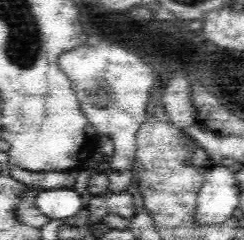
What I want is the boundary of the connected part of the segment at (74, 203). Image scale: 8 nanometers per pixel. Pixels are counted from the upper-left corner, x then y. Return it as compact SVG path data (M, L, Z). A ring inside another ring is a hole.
M76 189L42 191L34 197L34 201L36 209L50 221L68 221L70 217L74 219L84 209L84 201Z

